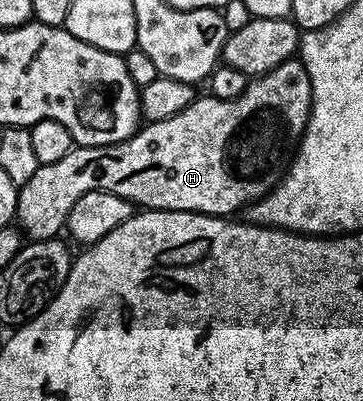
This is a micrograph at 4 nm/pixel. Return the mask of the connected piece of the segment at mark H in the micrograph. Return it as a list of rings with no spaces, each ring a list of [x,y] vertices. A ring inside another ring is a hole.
[[[301,59],[285,60],[278,68],[274,68],[268,74],[251,79],[246,85],[244,94],[240,94],[236,98],[221,100],[209,94],[199,95],[192,105],[193,111],[198,111],[198,116],[172,114],[172,118],[151,120],[145,126],[139,127],[133,136],[129,136],[127,140],[122,140],[118,144],[92,146],[91,148],[75,146],[71,152],[64,154],[64,158],[60,158],[60,162],[39,164],[36,174],[32,174],[32,178],[28,178],[28,182],[20,185],[18,188],[18,211],[16,213],[17,227],[31,241],[55,239],[65,229],[66,219],[72,210],[72,206],[76,206],[76,202],[80,202],[80,198],[89,192],[111,192],[142,210],[153,210],[155,212],[199,212],[205,216],[233,217],[235,214],[238,214],[234,212],[240,211],[242,207],[243,211],[247,206],[253,204],[255,200],[261,200],[282,179],[290,161],[296,155],[296,149],[306,129],[306,123],[310,117],[311,98],[312,82],[308,78],[308,70],[302,65]]]

